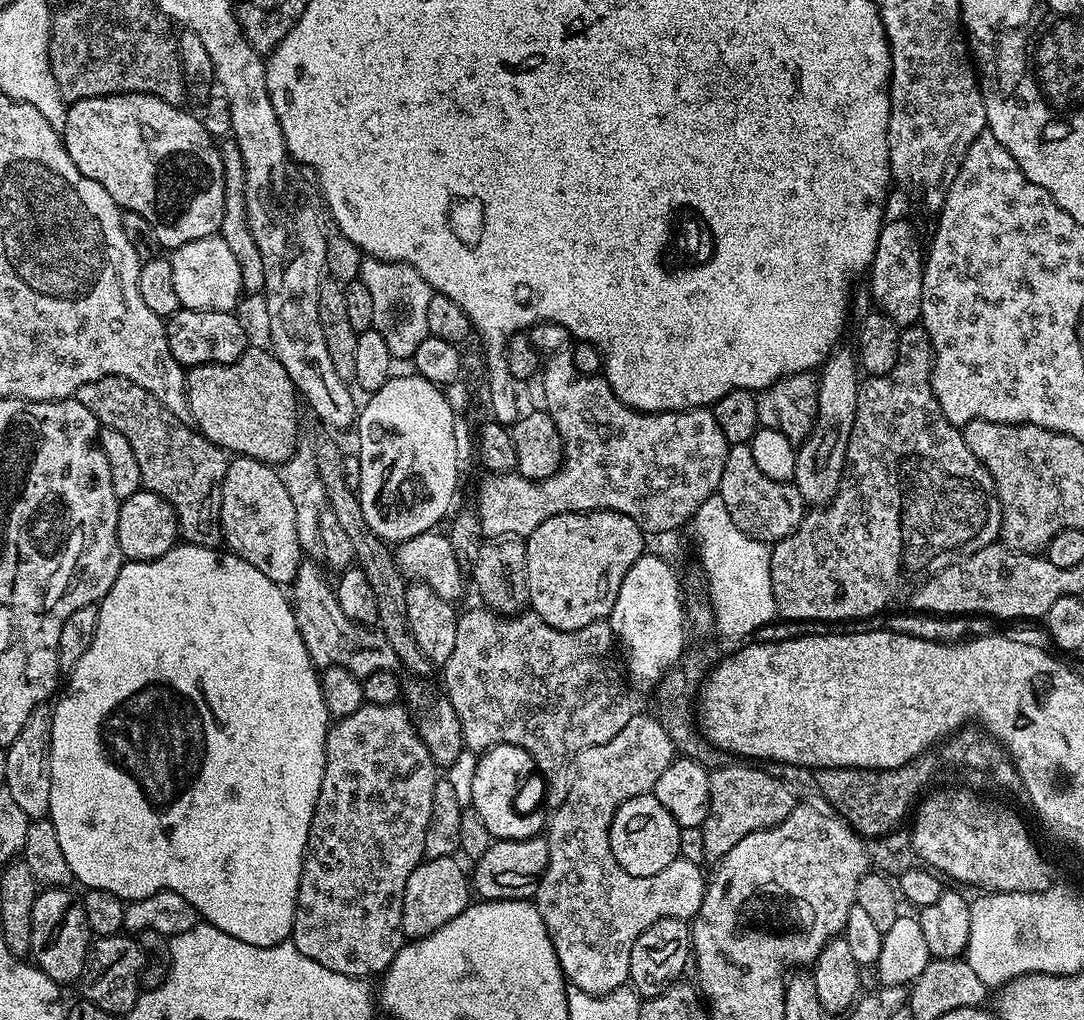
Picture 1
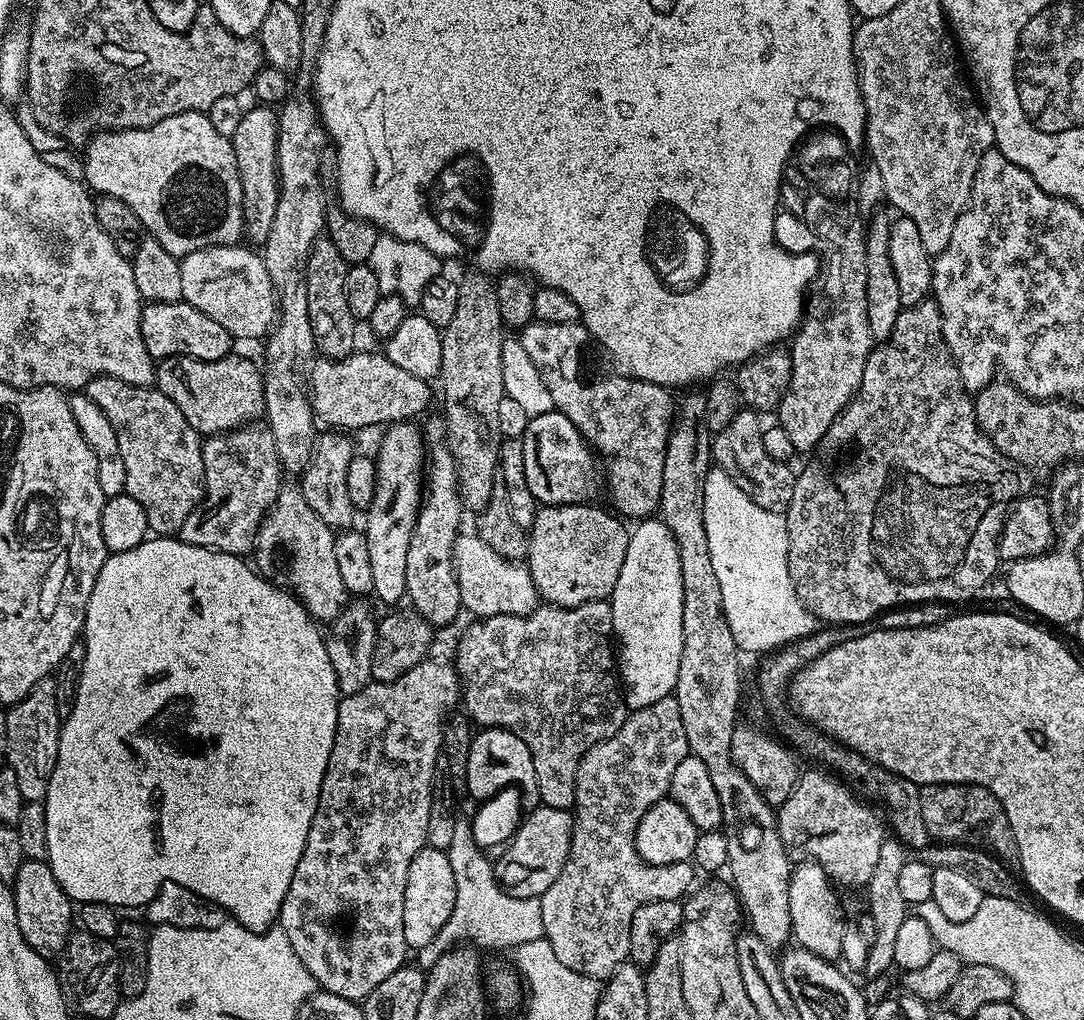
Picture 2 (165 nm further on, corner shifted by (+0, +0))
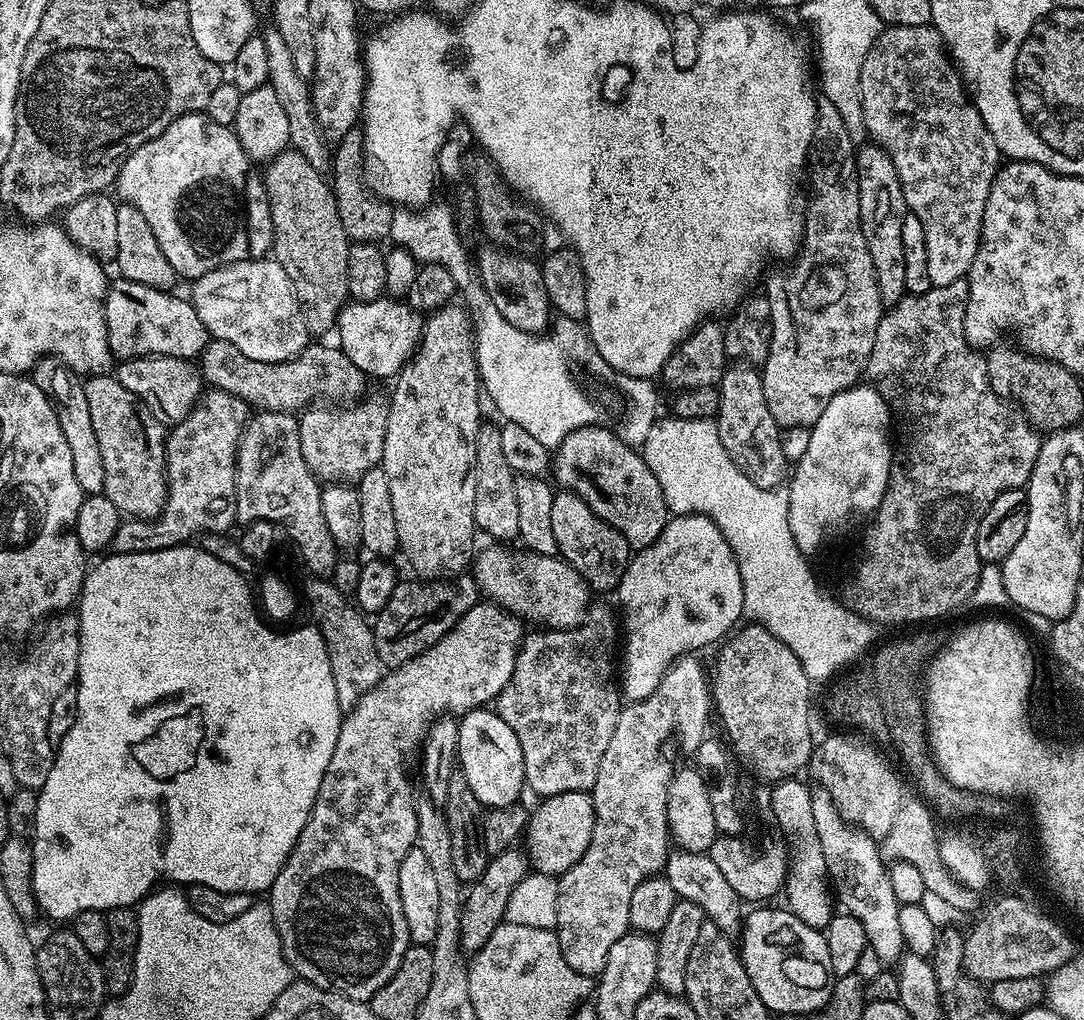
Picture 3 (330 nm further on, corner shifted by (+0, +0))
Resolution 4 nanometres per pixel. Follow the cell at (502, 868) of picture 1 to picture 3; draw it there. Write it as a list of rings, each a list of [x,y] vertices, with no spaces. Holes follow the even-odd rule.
[[[567,792],[557,796],[545,796],[540,805],[531,809],[526,829],[526,851],[529,865],[543,875],[559,878],[586,854],[590,838],[594,834],[594,806],[586,792]]]

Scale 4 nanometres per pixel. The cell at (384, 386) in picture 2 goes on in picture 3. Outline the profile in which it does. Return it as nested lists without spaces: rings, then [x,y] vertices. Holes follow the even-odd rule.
[[[211,339],[200,355],[198,366],[205,383],[216,389],[242,398],[251,407],[269,412],[297,413],[311,405],[317,396],[330,402],[350,402],[365,393],[368,383],[364,372],[350,362],[339,347],[309,343],[294,359],[270,363],[249,358],[238,346],[225,339]]]

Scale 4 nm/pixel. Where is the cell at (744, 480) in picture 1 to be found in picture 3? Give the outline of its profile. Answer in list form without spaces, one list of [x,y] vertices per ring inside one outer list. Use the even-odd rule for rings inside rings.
[[[732,362],[725,367],[718,387],[720,410],[714,419],[718,426],[718,438],[722,446],[726,446],[726,454],[730,454],[732,461],[739,466],[742,474],[746,474],[746,478],[750,478],[750,482],[763,488],[783,485],[790,462],[782,454],[782,429],[774,414],[770,414],[770,406],[766,406],[761,373],[747,362]]]

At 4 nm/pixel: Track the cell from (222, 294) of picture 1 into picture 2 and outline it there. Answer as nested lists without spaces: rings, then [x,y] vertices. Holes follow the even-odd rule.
[[[215,244],[213,248],[194,250],[190,255],[180,260],[182,270],[183,303],[202,310],[218,326],[226,326],[226,330],[237,341],[256,340],[267,337],[274,321],[277,319],[277,298],[274,286],[271,284],[270,275],[267,274],[263,255],[252,252],[248,246],[234,244]]]

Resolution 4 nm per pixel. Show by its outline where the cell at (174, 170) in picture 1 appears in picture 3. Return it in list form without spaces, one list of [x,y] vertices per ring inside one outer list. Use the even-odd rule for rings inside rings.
[[[187,112],[182,118],[170,122],[170,126],[166,126],[166,130],[162,134],[158,134],[158,138],[138,146],[133,152],[128,153],[128,157],[120,165],[120,172],[116,176],[114,188],[115,191],[120,191],[119,199],[123,203],[132,204],[141,211],[142,218],[146,218],[150,230],[154,230],[154,238],[158,238],[158,246],[162,246],[162,254],[166,254],[166,262],[170,262],[170,266],[174,266],[177,277],[184,279],[185,276],[188,282],[194,282],[198,277],[205,276],[210,270],[226,264],[233,264],[239,260],[249,259],[248,216],[244,213],[244,191],[248,188],[248,167],[250,167],[248,155],[242,150],[236,133],[231,127],[219,125],[218,122],[212,121],[207,114]]]

